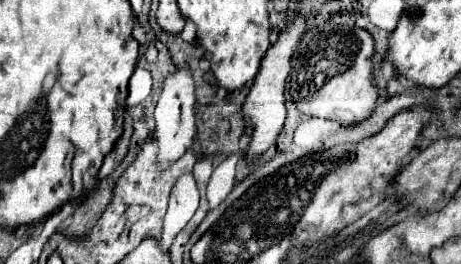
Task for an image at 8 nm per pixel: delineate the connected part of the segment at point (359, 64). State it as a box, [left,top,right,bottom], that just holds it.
[289,25,379,125]

